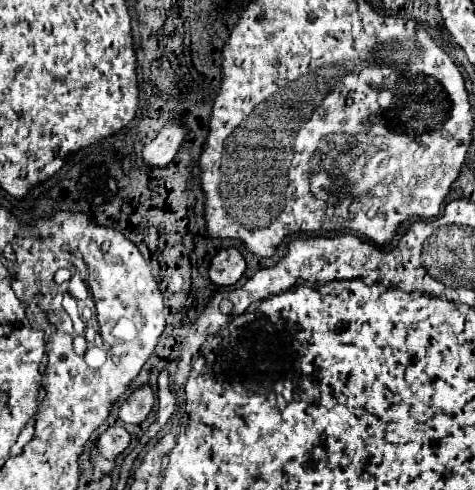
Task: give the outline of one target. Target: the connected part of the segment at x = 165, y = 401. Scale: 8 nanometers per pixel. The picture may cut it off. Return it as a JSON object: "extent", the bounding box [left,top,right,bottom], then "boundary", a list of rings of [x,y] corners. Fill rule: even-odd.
{"extent":[139,370,175,444],"boundary":[[[163,370],[157,380],[157,420],[153,422],[153,426],[149,426],[147,434],[139,440],[139,444],[147,444],[151,438],[155,438],[157,432],[169,422],[173,410],[175,410],[175,396],[169,390],[169,370]]]}

